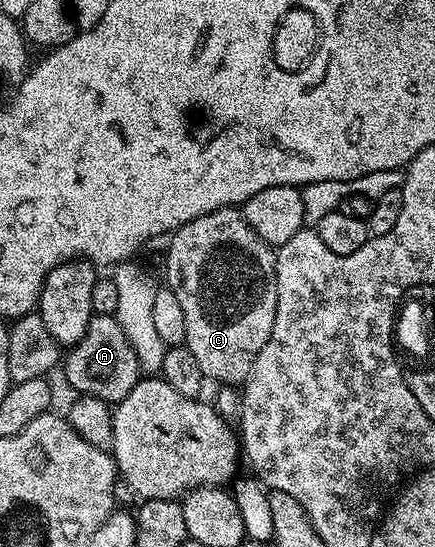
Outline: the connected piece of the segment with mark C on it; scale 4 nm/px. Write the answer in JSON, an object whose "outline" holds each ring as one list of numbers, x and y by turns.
{"outline":[[236,206,219,208,210,214,202,214,190,222,186,222,181,228,171,233,168,242,168,257,164,260,164,268,168,271,166,287,172,291,174,298,178,298,178,302,182,306,182,315,186,318,186,338,184,339,183,347,188,348,190,354,194,354,205,381,212,382,212,380,217,380,217,385,220,386,243,385,254,366,254,358,258,358,258,354,262,354,262,346,266,346,266,342,274,330,274,314,276,313,276,252,269,248,266,242,262,242,262,238,258,238,258,234,254,234,254,230,250,230,250,226,246,226,246,218,243,211]]}

